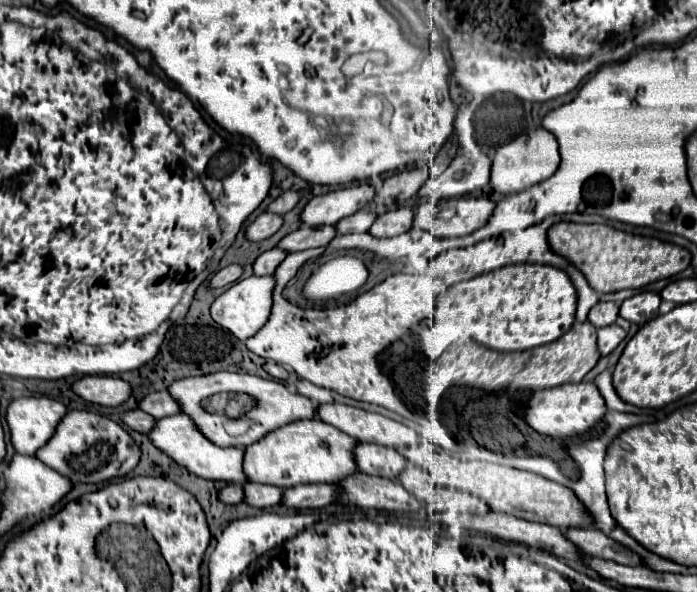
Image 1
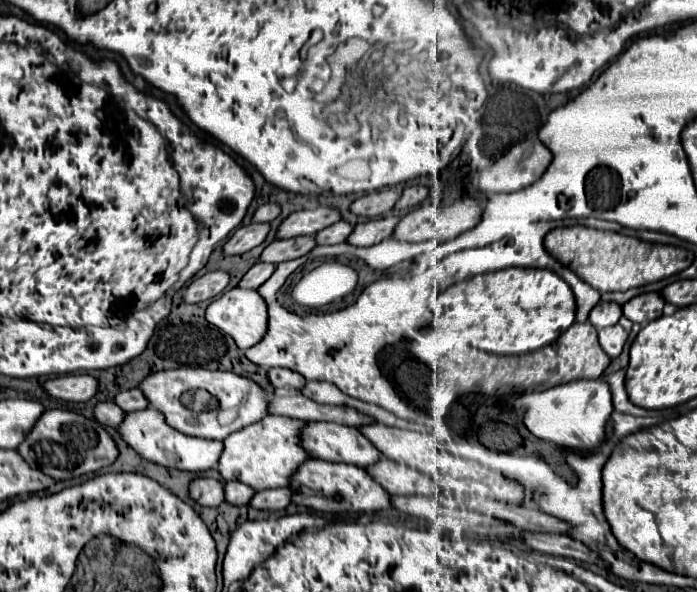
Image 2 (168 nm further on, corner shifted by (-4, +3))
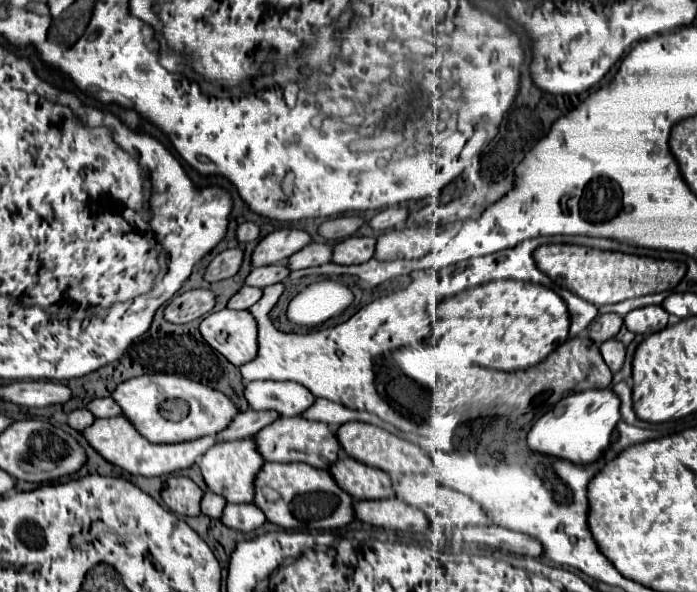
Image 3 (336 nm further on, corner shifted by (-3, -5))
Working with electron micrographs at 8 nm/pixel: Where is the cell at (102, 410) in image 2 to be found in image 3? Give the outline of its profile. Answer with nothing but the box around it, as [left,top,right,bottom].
[69,409,95,431]

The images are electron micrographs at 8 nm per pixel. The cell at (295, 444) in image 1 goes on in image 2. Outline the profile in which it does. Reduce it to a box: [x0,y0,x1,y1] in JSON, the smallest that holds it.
[218,415,308,491]

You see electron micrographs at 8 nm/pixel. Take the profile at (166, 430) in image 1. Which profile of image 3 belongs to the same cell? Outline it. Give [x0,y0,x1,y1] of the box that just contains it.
[83,417,215,477]

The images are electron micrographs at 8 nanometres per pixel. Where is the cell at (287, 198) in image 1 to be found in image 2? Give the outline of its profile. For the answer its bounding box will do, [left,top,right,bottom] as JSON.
[254,203,280,223]

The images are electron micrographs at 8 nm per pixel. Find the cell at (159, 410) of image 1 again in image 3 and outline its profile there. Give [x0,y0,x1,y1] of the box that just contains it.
[87,399,121,417]

